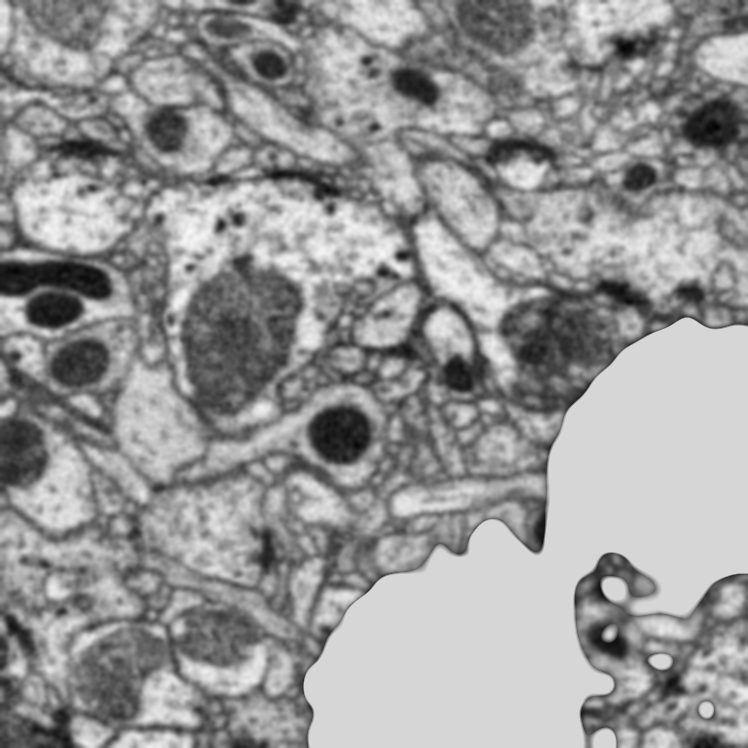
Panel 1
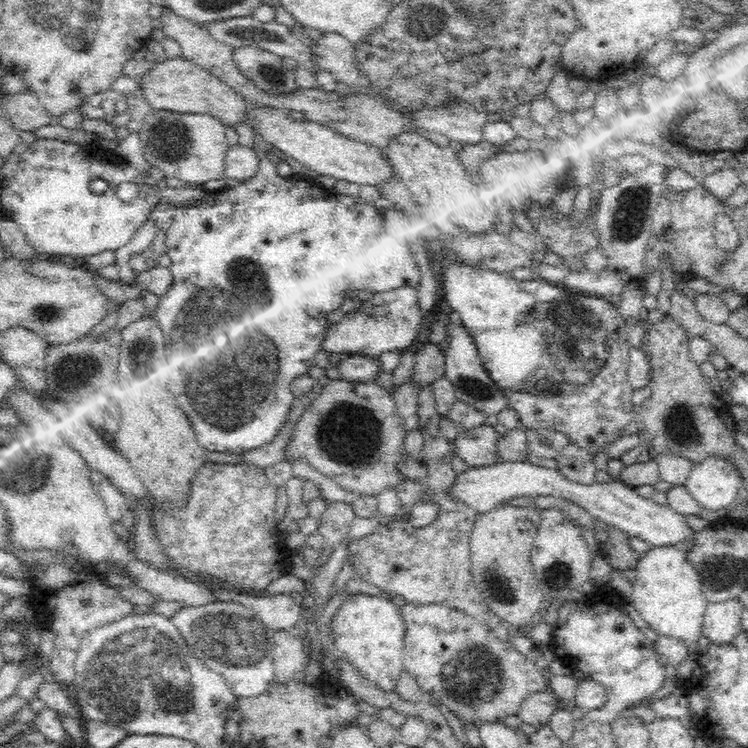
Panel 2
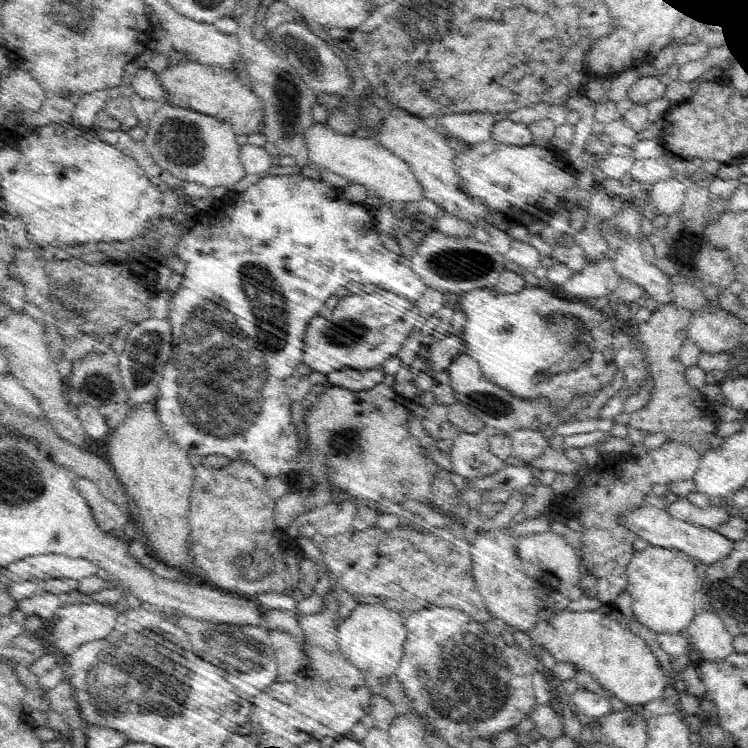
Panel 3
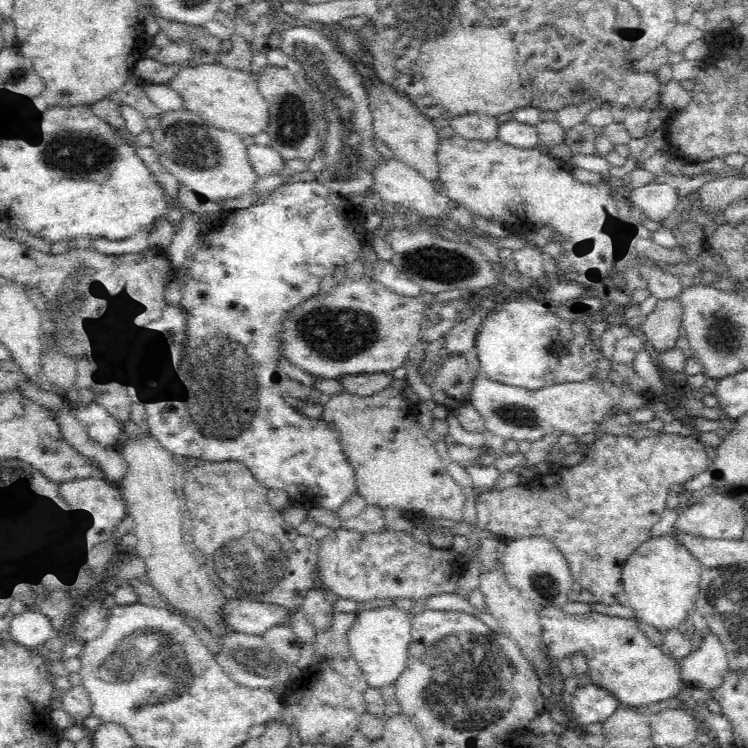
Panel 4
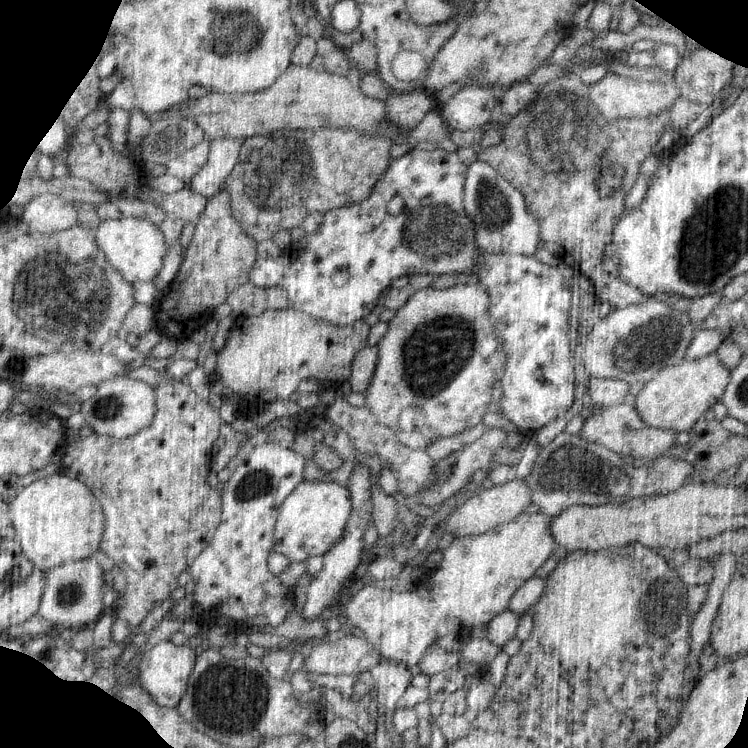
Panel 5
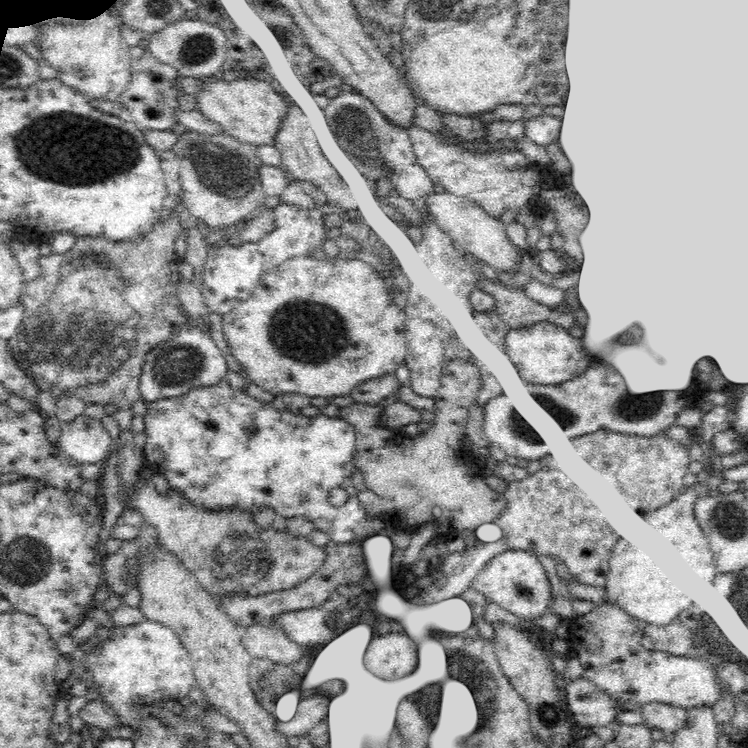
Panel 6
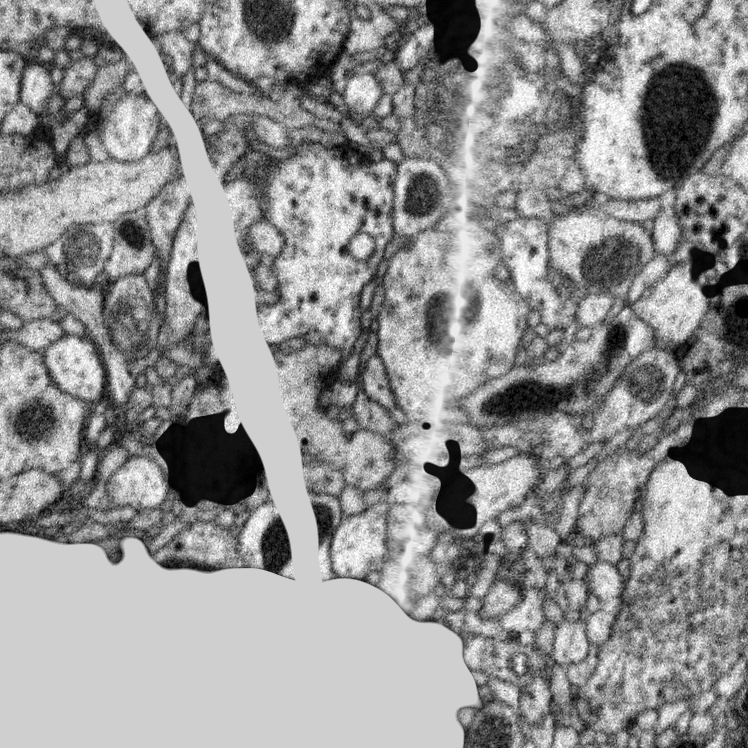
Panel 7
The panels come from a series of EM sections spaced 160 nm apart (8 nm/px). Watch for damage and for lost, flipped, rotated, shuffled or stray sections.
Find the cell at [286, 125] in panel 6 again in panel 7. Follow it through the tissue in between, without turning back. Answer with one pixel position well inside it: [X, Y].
[576, 382]

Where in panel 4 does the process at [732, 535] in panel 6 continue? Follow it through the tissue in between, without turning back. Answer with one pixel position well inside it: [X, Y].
[714, 516]

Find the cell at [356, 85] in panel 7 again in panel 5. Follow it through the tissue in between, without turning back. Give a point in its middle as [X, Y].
[468, 108]

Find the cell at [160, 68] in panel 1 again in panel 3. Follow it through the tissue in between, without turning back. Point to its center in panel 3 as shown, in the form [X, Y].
[209, 90]

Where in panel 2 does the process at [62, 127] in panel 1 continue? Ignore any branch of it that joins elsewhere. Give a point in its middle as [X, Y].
[25, 111]

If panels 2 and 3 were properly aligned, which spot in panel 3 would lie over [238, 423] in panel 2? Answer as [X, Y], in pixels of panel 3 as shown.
[233, 426]

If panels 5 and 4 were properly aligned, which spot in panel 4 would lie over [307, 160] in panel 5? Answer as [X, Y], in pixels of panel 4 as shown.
[224, 540]

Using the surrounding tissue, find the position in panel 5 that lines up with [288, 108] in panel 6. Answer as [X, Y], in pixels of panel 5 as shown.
[648, 442]

